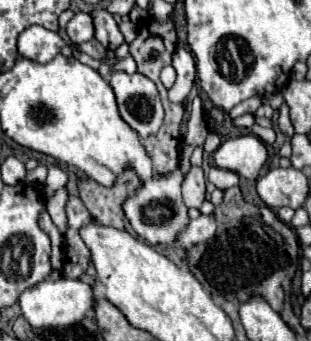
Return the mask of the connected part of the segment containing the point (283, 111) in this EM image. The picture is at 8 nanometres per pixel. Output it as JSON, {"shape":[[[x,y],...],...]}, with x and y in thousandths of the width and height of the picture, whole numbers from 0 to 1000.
{"shape":[[[910,302],[900,311],[894,370],[900,370],[900,381],[907,381],[913,393],[926,393],[926,399],[939,399],[939,393],[945,393],[945,375],[939,375],[939,364],[932,364],[929,314],[920,302]]]}

